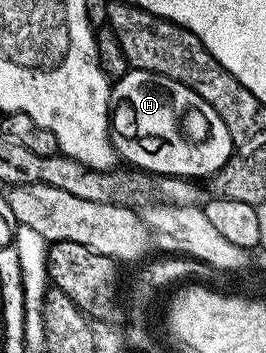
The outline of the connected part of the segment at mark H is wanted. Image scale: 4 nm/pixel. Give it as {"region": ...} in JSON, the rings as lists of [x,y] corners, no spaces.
{"region":[[[134,68],[111,85],[110,104],[112,144],[116,147],[117,157],[123,163],[125,160],[128,163],[125,165],[133,169],[157,176],[207,178],[215,174],[234,154],[230,130],[226,130],[226,122],[218,118],[218,110],[214,110],[210,102],[198,98],[198,94],[194,94],[194,90],[182,82]]]}

